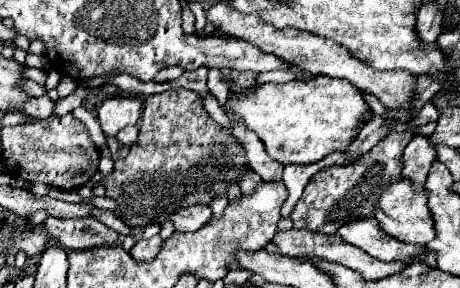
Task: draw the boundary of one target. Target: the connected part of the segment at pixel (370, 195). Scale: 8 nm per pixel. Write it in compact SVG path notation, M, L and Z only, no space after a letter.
M407 129L403 133L391 131L383 141L379 141L365 157L359 161L341 167L333 165L327 169L321 169L315 173L309 183L305 185L305 191L301 199L297 201L293 213L289 215L295 229L309 229L319 231L325 235L335 235L339 227L345 223L357 221L359 217L373 217L375 215L375 201L381 197L381 193L389 187L389 183L401 181L401 155L407 143L413 137L413 129Z

